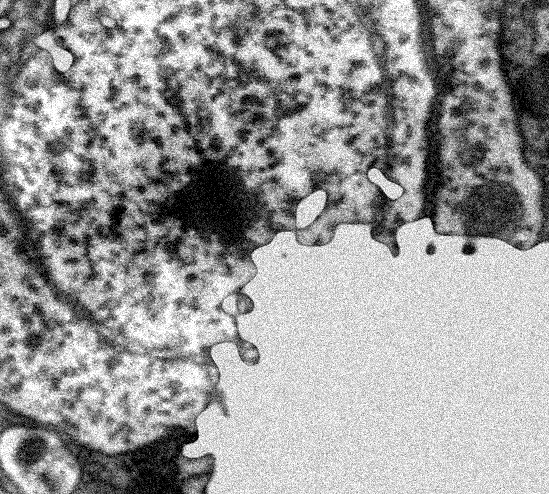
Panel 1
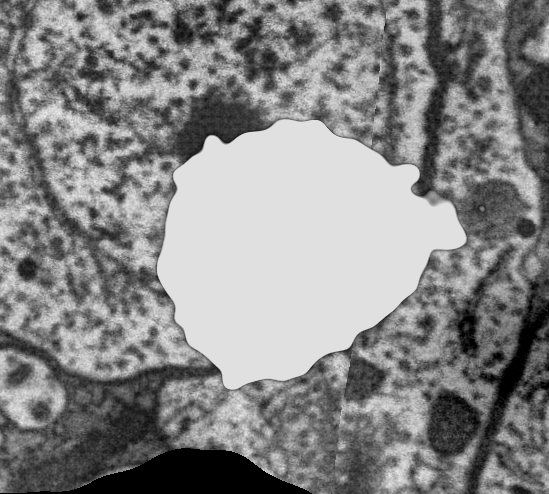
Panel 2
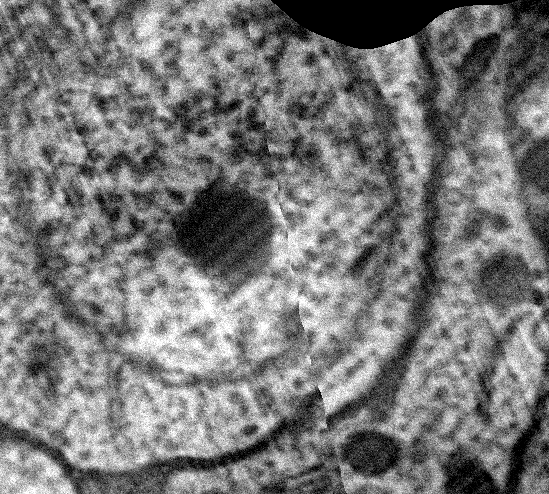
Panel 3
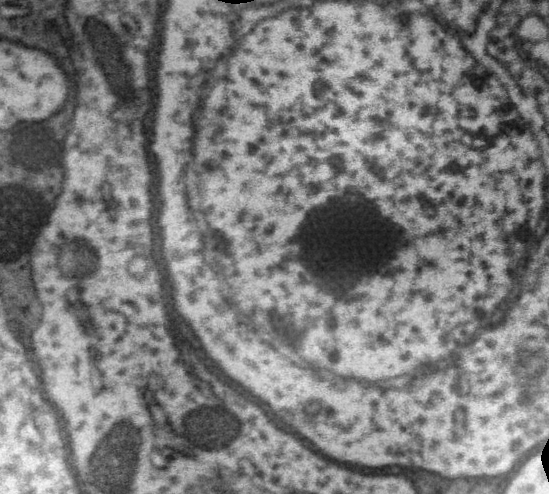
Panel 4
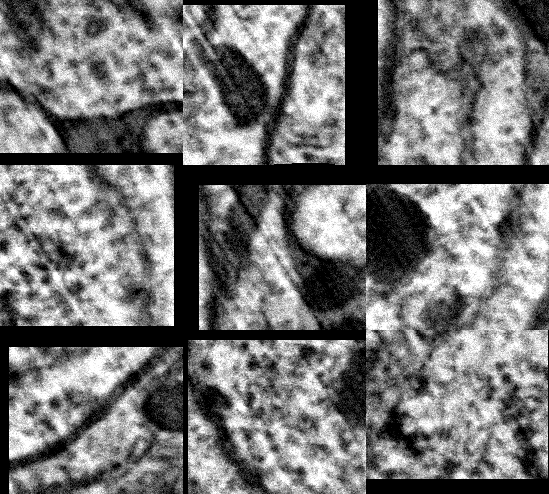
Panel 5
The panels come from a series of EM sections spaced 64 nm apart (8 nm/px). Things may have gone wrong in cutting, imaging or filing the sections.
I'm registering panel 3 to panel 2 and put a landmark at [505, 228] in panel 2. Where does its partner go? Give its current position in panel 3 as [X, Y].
[516, 298]

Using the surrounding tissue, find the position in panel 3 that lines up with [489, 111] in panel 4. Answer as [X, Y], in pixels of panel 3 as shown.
[84, 104]

